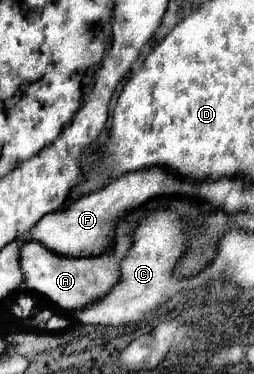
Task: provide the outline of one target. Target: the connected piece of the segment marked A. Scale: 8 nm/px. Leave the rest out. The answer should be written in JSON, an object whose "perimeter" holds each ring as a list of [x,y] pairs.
{"perimeter":[[[135,211],[129,213],[117,231],[117,245],[113,253],[101,255],[101,257],[91,257],[91,259],[69,259],[69,257],[61,257],[55,255],[51,251],[47,251],[43,245],[39,243],[27,243],[21,249],[21,269],[27,277],[27,287],[45,295],[47,299],[51,299],[53,303],[61,305],[63,309],[83,309],[95,301],[99,301],[101,297],[105,297],[115,283],[119,283],[121,279],[121,261],[123,255],[129,253],[131,243],[133,243],[133,229],[137,227],[139,217],[135,217]]]}

